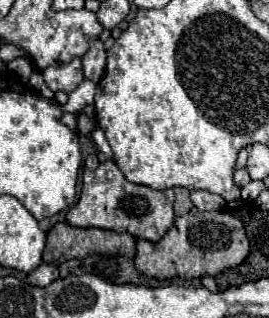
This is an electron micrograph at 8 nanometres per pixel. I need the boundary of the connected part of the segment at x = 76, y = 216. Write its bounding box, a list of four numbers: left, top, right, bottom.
[67,161,173,243]

